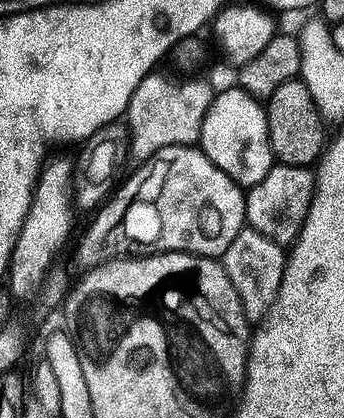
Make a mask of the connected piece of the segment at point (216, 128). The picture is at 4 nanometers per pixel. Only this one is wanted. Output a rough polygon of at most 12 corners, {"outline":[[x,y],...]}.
{"outline":[[219,91],[201,149],[240,187],[277,163],[264,104]]}

